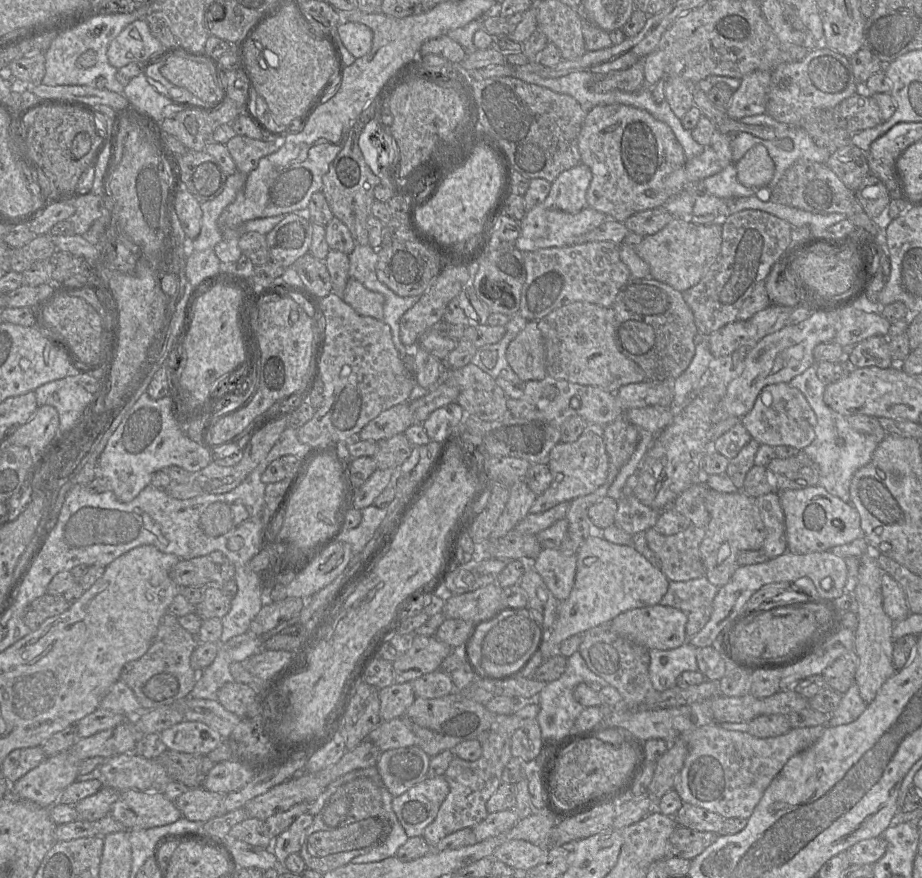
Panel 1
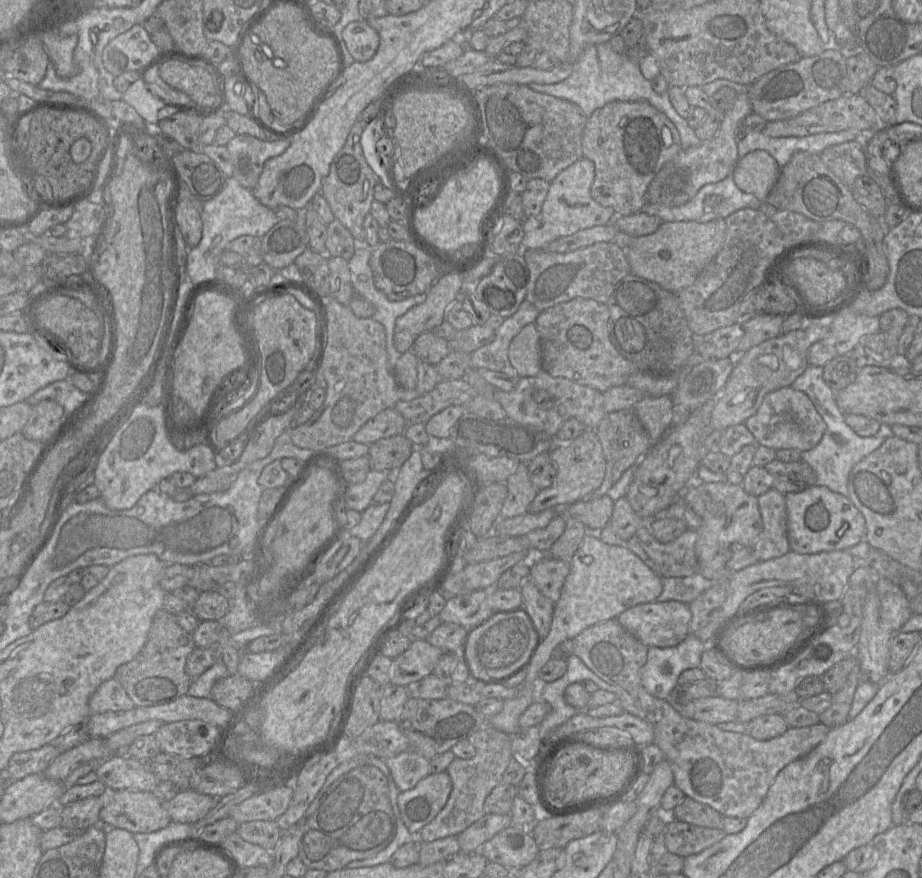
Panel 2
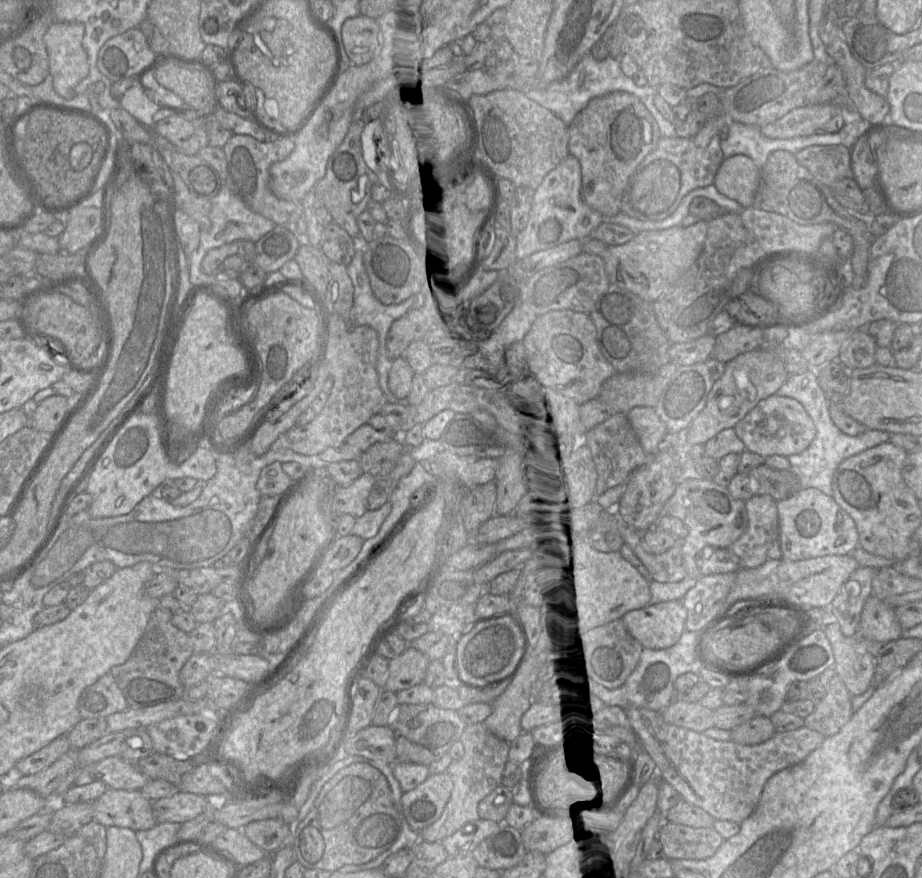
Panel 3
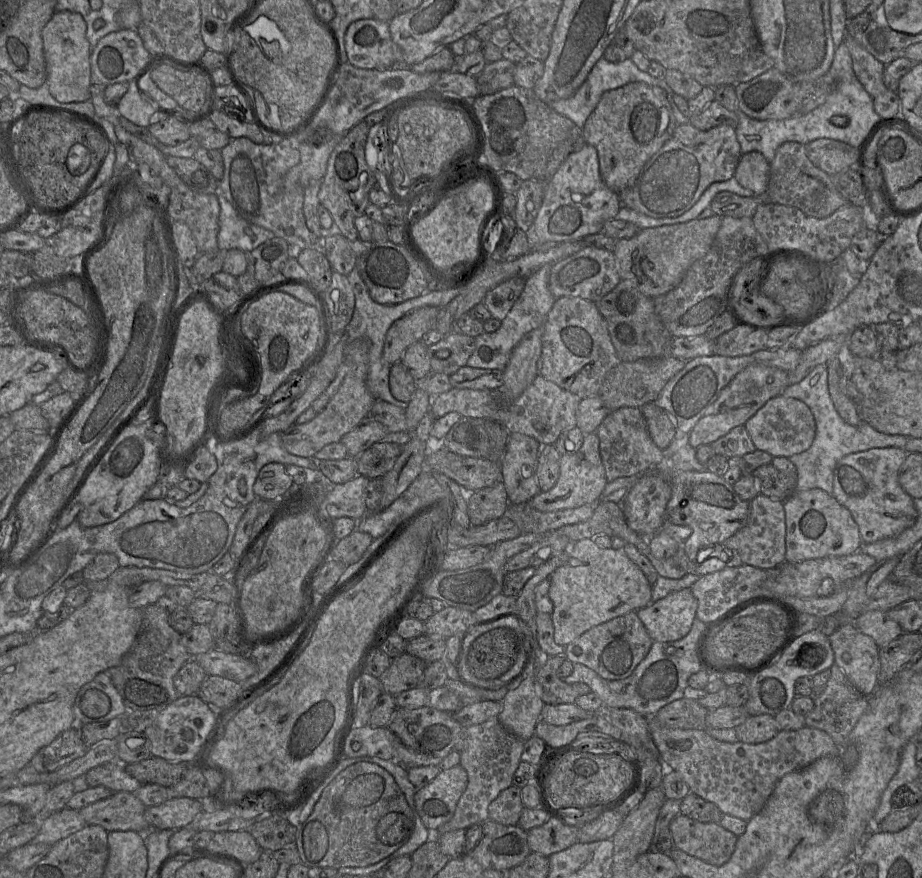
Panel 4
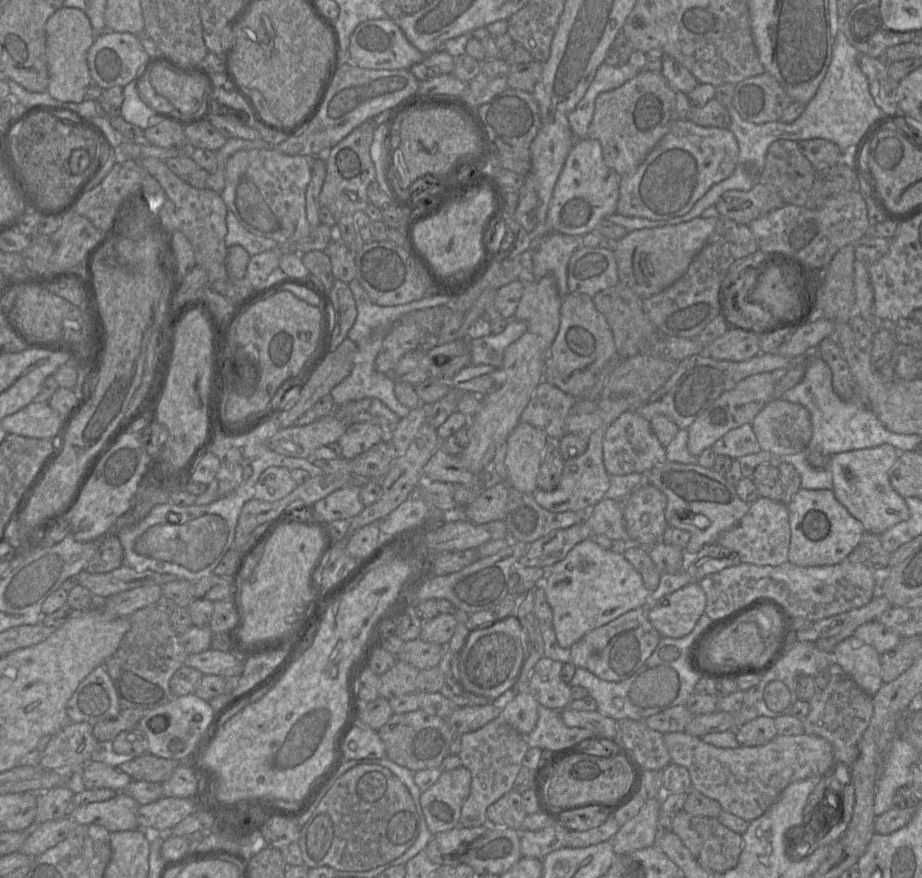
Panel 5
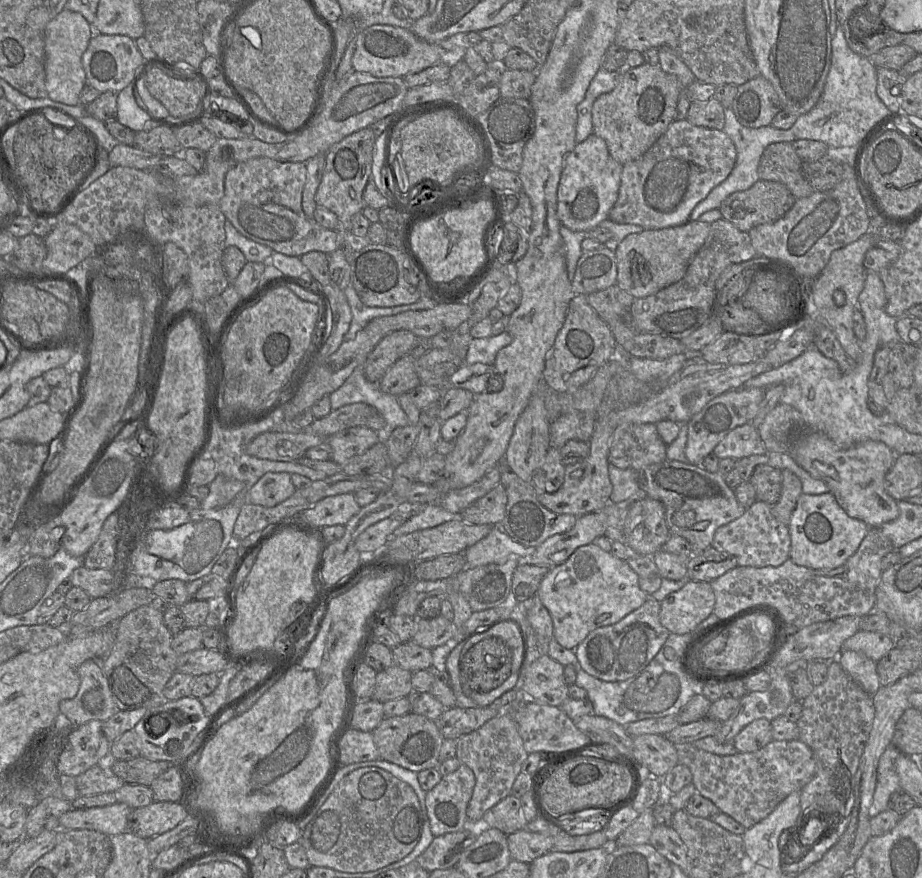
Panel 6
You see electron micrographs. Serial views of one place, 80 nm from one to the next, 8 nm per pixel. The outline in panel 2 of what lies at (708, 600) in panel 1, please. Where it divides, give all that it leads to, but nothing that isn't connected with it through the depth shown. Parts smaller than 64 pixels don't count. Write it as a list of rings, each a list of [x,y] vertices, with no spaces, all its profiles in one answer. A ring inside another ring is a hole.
[[[700,573],[688,577],[662,577],[663,590],[654,602],[680,601],[691,603],[715,582]]]

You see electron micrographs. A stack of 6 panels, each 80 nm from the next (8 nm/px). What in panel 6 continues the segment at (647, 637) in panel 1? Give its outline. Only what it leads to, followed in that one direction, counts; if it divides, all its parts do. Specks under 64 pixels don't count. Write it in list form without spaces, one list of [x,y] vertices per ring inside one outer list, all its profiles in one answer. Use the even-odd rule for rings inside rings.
[[[692,581],[660,602],[659,620],[672,634],[686,634],[713,613],[715,595],[710,582]]]

